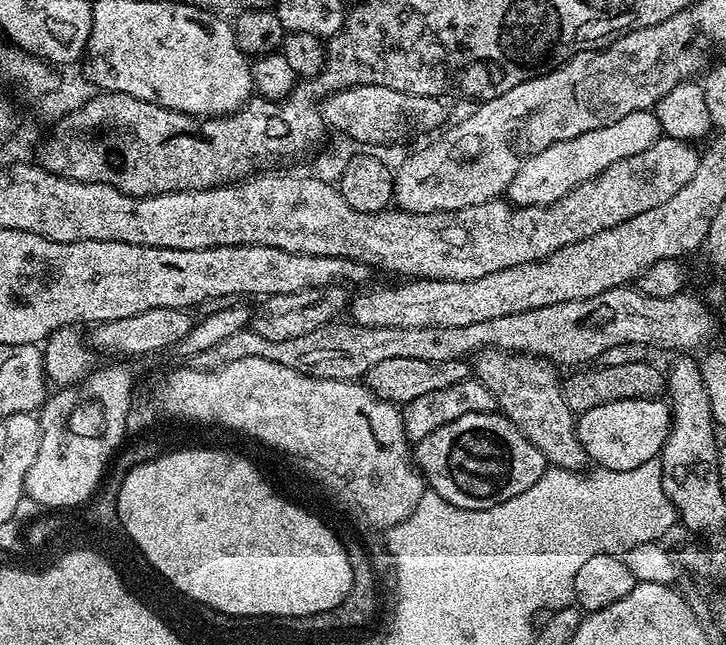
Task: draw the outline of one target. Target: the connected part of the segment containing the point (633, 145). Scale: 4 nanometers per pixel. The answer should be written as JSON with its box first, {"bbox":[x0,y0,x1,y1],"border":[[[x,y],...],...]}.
{"bbox":[507,111,660,207],"border":[[[634,111],[610,126],[586,131],[566,142],[552,143],[546,150],[523,163],[522,169],[518,170],[508,187],[507,199],[515,207],[552,205],[582,182],[590,181],[606,169],[620,164],[626,157],[633,157],[648,149],[659,137],[660,129],[655,113]]]}

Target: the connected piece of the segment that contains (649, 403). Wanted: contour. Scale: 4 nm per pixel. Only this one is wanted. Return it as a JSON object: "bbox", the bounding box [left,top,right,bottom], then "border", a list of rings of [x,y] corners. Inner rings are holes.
{"bbox":[582,398,672,474],"border":[[[653,398],[650,400],[619,400],[617,404],[607,404],[606,406],[598,406],[594,410],[583,413],[582,420],[590,430],[590,446],[594,448],[595,463],[600,463],[601,469],[608,472],[619,472],[627,474],[630,470],[634,470],[634,466],[642,466],[646,462],[657,459],[660,450],[663,448],[668,431],[672,423],[672,413],[669,405],[663,404],[663,399]]]}

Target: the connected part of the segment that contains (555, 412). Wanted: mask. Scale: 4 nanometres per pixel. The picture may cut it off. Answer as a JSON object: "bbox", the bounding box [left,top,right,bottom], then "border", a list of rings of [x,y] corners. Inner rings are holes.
{"bbox":[475,350,589,472],"border":[[[485,350],[475,360],[475,379],[494,394],[497,409],[529,442],[542,450],[551,467],[580,472],[583,464],[589,463],[588,449],[580,443],[578,424],[572,421],[575,420],[574,413],[566,406],[560,378],[542,376],[538,370],[507,368],[509,355],[499,350]],[[507,380],[512,383],[512,388],[500,388]],[[552,404],[556,404],[556,408]]]}

